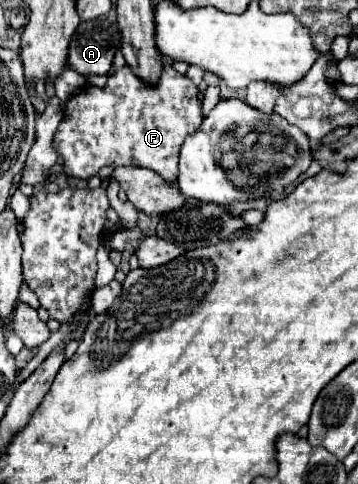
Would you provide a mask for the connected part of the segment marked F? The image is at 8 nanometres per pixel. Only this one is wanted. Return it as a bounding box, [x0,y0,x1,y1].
[54,65,202,183]

